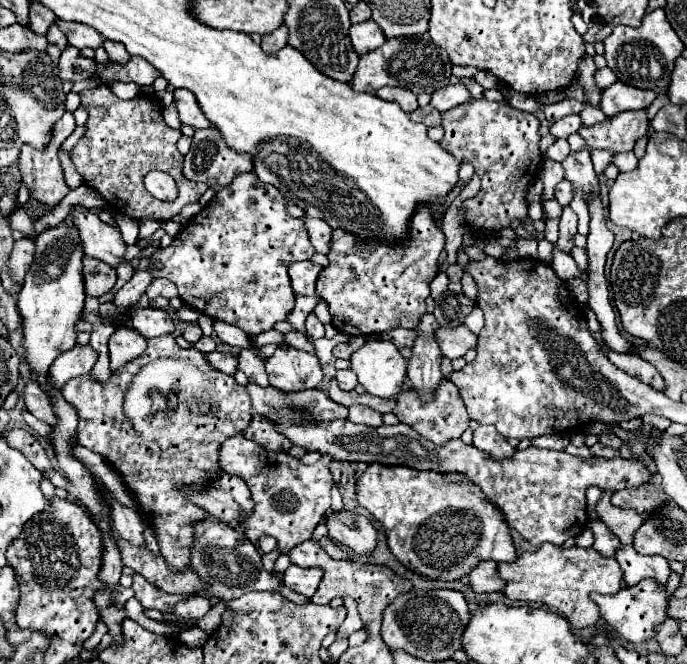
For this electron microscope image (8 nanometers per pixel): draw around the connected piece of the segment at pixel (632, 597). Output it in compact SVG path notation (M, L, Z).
M643 579L633 587L623 587L615 595L601 595L591 593L591 599L599 605L601 617L605 623L609 623L623 641L629 643L647 643L655 639L655 629L667 619L667 589L665 585L659 585L657 581Z

